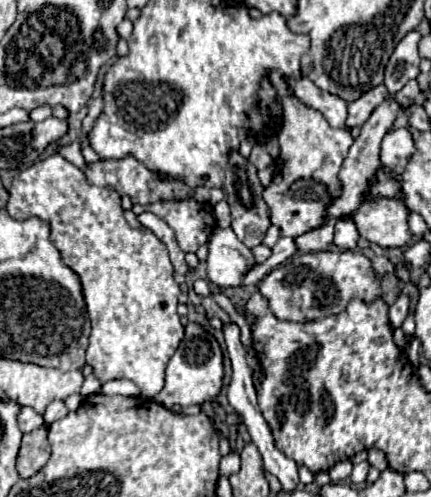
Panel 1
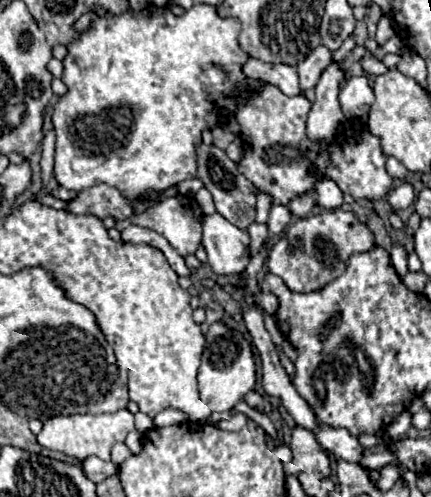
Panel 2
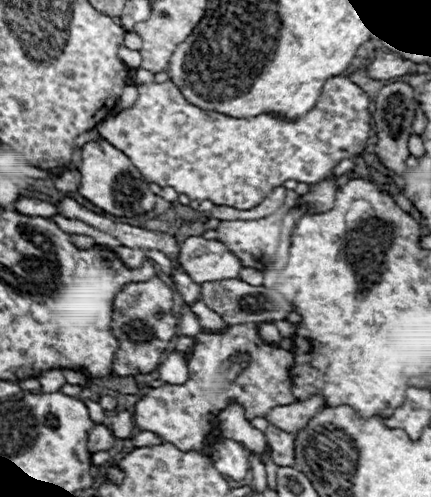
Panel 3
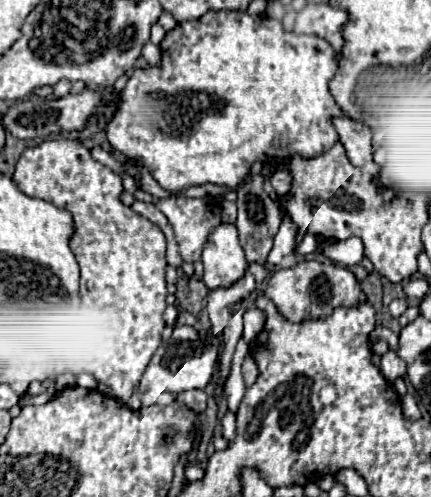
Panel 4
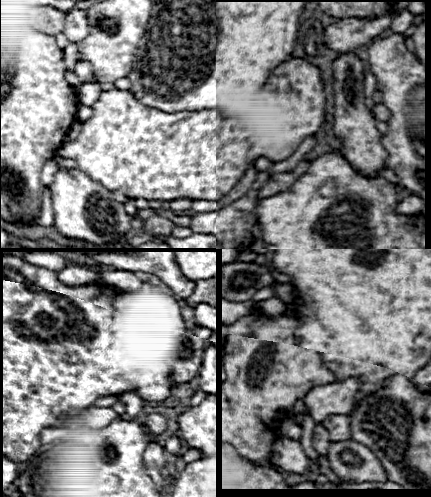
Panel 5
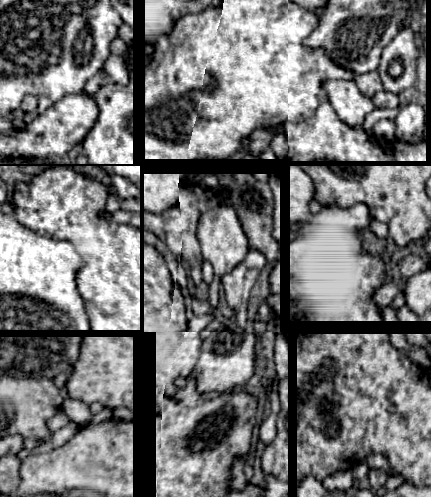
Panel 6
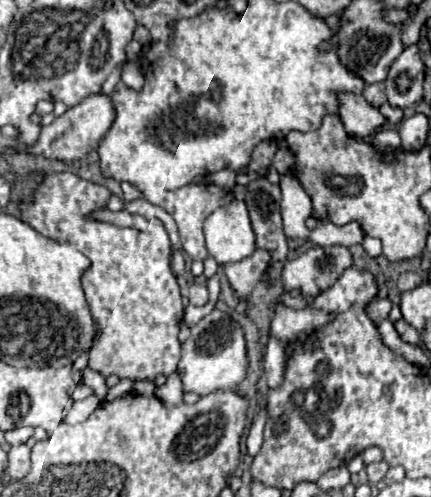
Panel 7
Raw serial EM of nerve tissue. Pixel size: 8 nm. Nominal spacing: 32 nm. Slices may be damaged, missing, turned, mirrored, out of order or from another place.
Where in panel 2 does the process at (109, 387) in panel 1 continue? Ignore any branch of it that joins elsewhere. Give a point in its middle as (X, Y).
(164, 419)

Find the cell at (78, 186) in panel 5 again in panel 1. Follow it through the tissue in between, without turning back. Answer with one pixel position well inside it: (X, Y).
(196, 375)

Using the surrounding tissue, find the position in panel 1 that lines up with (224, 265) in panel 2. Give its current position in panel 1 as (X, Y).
(220, 273)

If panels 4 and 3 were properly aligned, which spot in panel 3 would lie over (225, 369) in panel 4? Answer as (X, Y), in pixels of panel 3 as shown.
(91, 220)

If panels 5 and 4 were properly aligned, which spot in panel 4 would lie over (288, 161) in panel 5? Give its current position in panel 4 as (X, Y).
(120, 173)

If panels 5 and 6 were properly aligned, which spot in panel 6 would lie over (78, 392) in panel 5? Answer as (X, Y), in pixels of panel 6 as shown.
(389, 364)

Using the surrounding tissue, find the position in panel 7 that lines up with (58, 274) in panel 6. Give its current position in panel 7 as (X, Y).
(64, 273)

